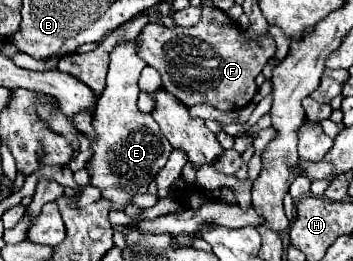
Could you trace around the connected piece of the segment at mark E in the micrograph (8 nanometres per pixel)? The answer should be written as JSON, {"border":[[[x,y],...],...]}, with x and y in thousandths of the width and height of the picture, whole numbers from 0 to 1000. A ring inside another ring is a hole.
{"border":[[[334,149],[334,172],[312,203],[300,341],[272,387],[261,471],[272,494],[272,533],[261,540],[266,602],[249,648],[261,670],[261,709],[289,724],[289,755],[317,778],[317,801],[351,801],[363,770],[391,739],[391,724],[470,632],[487,586],[487,556],[453,510],[436,448],[397,433],[385,402],[397,356],[391,295],[408,257],[414,241],[402,241],[402,226],[391,218],[391,149]]]}

